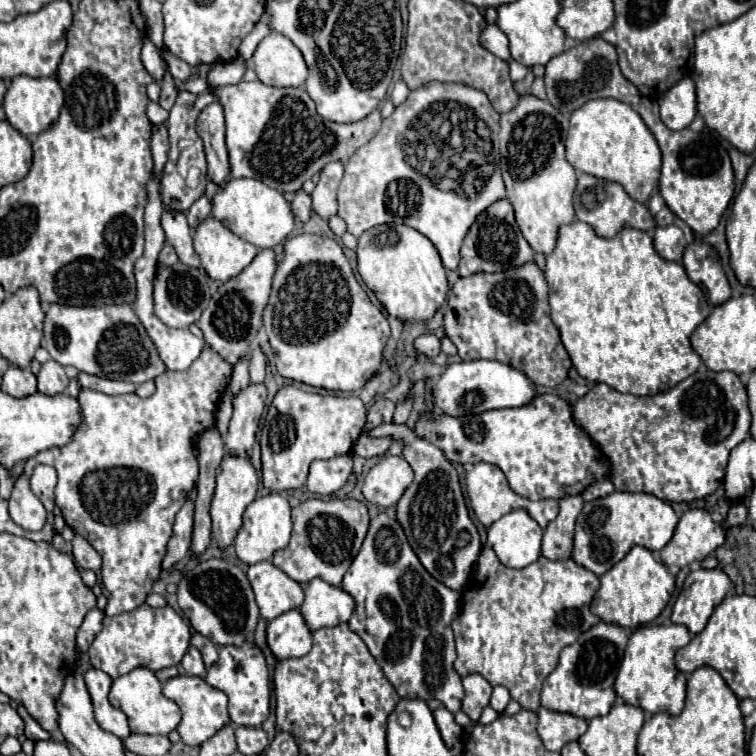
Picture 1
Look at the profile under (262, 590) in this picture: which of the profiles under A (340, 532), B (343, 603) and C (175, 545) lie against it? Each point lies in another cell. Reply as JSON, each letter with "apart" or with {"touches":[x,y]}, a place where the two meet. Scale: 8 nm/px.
{"A":{"touches":[286,574]},"B":{"touches":[303,597]},"C":"apart"}

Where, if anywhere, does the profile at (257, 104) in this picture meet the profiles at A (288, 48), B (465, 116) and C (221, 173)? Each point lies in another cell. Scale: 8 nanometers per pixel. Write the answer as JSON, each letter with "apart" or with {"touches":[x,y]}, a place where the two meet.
{"A":{"touches":[266,83]},"B":{"touches":[365,143]},"C":{"touches":[225,136]}}

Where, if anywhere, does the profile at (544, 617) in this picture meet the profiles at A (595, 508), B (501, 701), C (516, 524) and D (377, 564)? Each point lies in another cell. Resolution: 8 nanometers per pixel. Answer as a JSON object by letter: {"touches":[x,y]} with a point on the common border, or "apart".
{"A":{"touches":[584,567]},"B":{"touches":[505,687]},"C":{"touches":[507,565]},"D":{"touches":[454,640]}}

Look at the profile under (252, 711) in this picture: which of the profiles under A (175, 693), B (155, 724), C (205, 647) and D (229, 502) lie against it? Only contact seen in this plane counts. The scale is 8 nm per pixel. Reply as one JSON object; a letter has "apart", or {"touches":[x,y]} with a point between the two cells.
{"A":{"touches":[226,697]},"B":"apart","C":{"touches":[217,658]},"D":"apart"}

